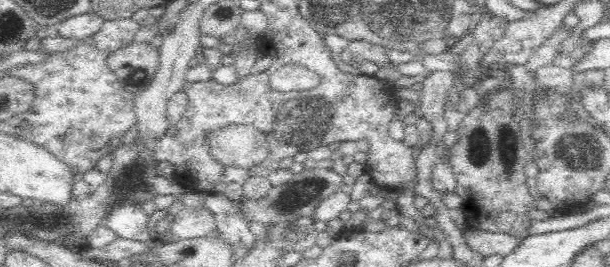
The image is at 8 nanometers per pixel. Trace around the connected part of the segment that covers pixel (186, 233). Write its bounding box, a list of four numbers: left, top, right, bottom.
[169,192,218,242]

